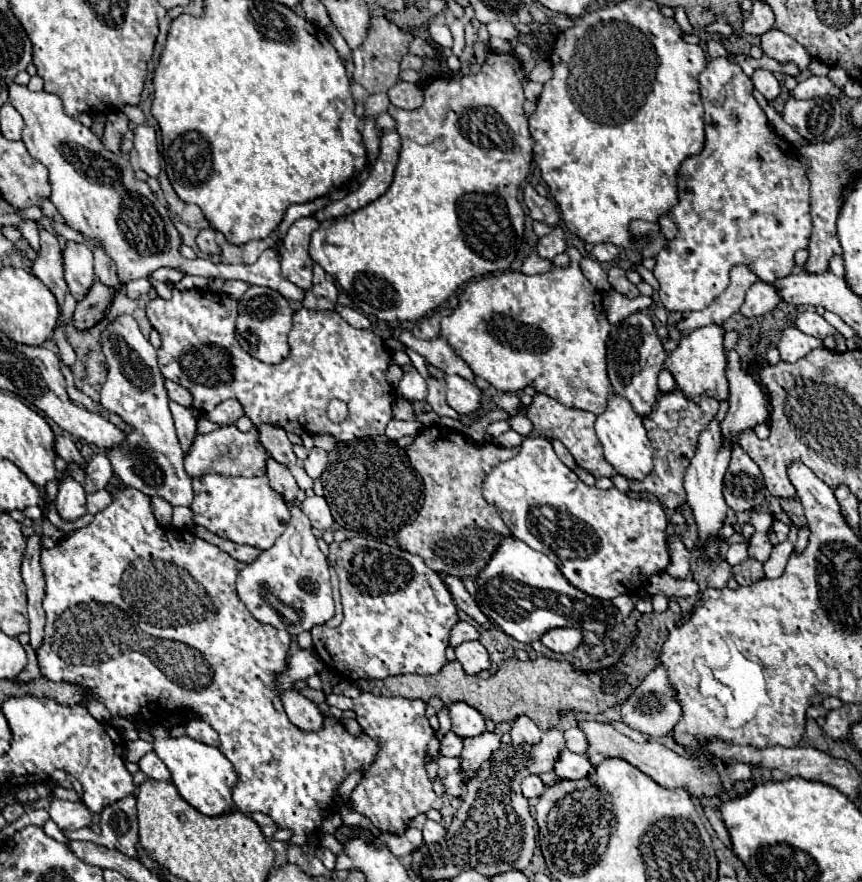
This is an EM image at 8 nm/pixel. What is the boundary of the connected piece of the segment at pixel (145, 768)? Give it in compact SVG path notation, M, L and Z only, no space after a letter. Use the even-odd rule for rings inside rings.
M155 751L147 753L141 761L139 761L139 767L141 771L151 777L151 779L157 779L157 781L171 781L171 773L167 769L167 765L157 757Z

